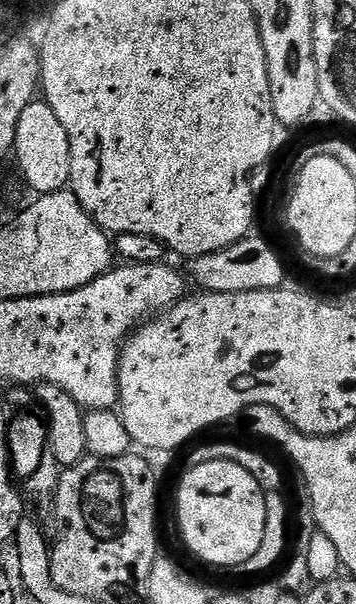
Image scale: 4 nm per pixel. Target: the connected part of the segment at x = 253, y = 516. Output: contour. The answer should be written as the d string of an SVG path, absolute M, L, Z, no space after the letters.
M205 461L183 472L177 484L177 520L186 546L205 564L235 570L257 554L263 542L263 526L267 526L265 489L233 461Z

